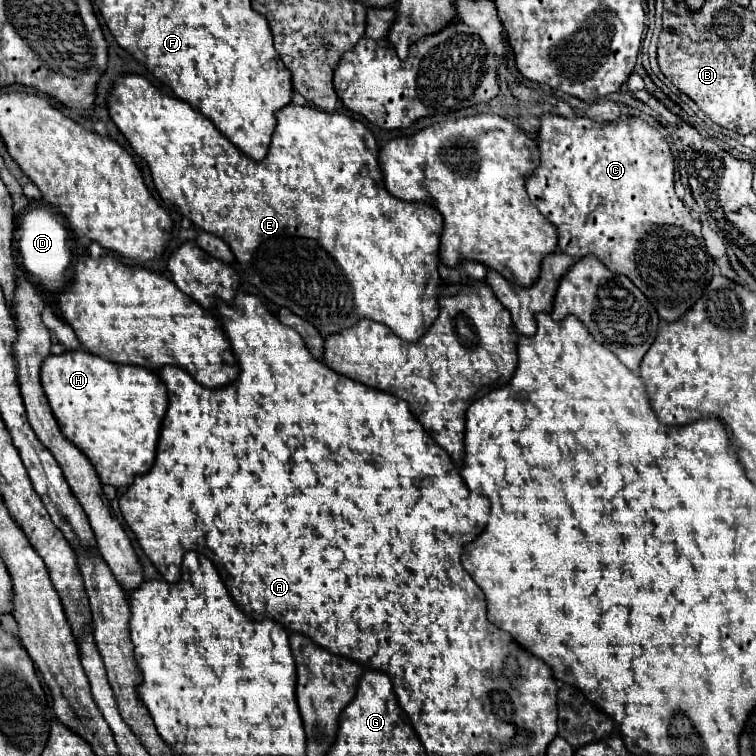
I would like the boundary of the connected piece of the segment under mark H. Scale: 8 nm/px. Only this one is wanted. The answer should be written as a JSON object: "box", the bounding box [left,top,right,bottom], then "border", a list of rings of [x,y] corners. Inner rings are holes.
{"box":[40,349,168,487],"border":[[[82,349],[66,351],[62,355],[50,355],[42,363],[40,369],[42,389],[60,425],[62,435],[90,459],[90,463],[98,471],[100,481],[106,485],[128,487],[136,475],[148,473],[148,469],[152,469],[152,463],[156,459],[160,425],[168,407],[166,385],[156,377],[158,377],[156,373],[144,367],[118,365]]]}

